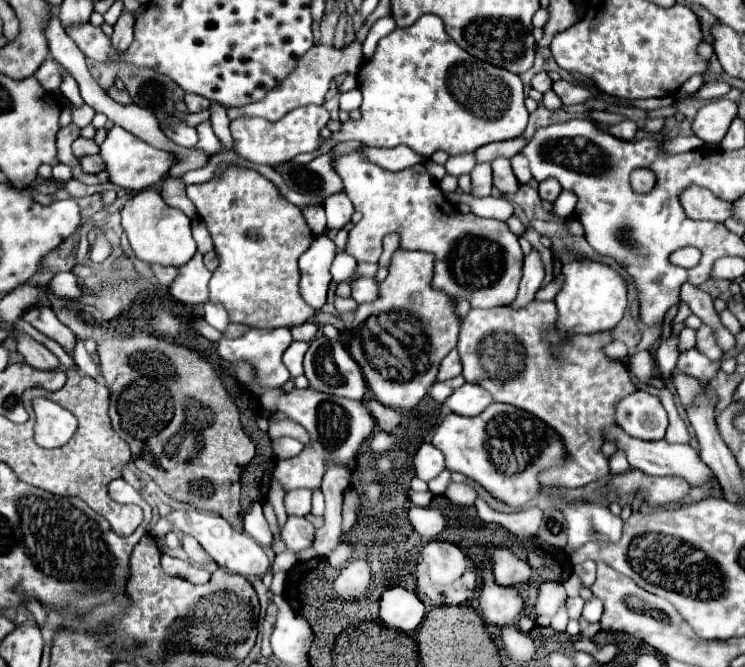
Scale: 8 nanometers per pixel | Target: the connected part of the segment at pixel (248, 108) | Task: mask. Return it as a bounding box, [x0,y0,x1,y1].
[227,41,363,121]

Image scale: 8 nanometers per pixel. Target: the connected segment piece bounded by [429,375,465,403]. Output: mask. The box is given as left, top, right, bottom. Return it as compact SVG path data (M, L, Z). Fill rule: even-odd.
M459 375L459 377L453 377L449 381L443 381L443 383L435 383L431 389L429 389L429 395L437 401L437 403L443 403L457 387L461 387L465 383L465 377Z

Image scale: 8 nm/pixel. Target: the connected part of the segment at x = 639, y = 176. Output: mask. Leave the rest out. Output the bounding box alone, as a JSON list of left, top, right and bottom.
[630,168,656,193]

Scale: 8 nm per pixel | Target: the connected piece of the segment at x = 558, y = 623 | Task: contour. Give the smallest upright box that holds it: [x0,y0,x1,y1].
[550,600,569,632]

